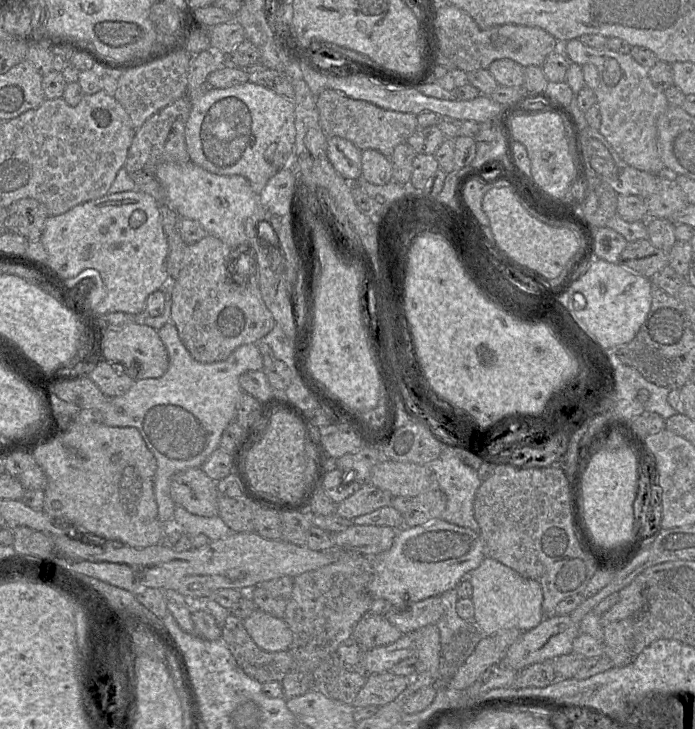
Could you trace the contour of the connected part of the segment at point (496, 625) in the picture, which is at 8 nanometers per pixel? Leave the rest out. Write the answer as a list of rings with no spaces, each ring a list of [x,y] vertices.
[[[486,557],[466,578],[473,587],[471,599],[474,605],[474,623],[482,635],[489,636],[511,628],[527,632],[543,620],[543,591],[537,581],[520,575],[490,557]]]

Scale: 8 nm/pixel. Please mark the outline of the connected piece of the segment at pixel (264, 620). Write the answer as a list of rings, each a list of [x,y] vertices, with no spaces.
[[[256,609],[243,620],[243,624],[252,640],[264,651],[287,651],[292,644],[292,631],[284,619],[276,618],[260,609]]]

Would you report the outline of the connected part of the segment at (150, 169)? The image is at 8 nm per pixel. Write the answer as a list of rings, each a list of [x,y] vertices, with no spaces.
[[[206,81],[200,87],[187,91],[185,96],[156,112],[135,131],[124,167],[137,188],[151,195],[159,203],[165,202],[165,192],[155,177],[156,167],[164,162],[185,164],[190,161],[185,142],[185,125],[189,118],[192,101],[211,88],[214,87]]]

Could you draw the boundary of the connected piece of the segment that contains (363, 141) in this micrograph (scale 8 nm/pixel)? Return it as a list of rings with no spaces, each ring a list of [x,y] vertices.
[[[333,89],[322,91],[316,98],[316,105],[320,126],[328,138],[338,136],[350,141],[361,151],[375,149],[386,157],[391,157],[394,148],[406,142],[418,129],[414,114],[386,110]]]

